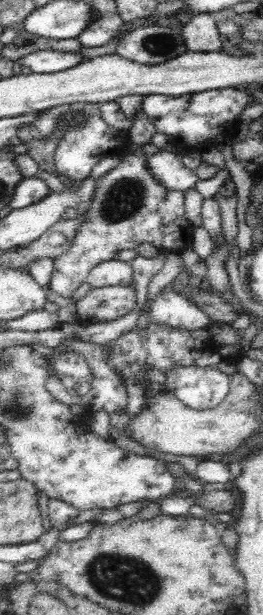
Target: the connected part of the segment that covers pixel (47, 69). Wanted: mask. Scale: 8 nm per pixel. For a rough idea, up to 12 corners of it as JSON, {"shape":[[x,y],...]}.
{"shape":[[39,51],[18,59],[35,74],[86,62],[80,53]]}

